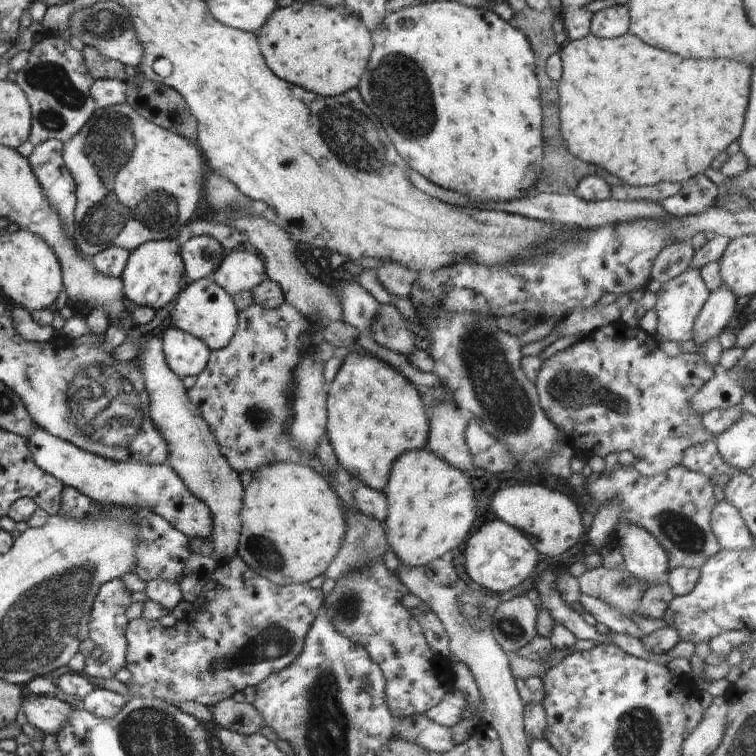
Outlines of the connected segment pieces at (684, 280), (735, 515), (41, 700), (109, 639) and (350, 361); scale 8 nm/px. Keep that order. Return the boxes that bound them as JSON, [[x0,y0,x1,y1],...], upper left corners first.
[[655,266,709,343],[711,501,753,549],[21,691,73,735],[82,579,132,679],[326,351,429,491]]

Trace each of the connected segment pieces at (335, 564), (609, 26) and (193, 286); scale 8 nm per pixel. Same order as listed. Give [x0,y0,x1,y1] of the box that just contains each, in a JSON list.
[[325,502,389,581],[591,5,629,39],[170,278,238,350]]

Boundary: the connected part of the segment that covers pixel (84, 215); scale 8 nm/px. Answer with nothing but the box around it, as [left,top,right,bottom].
[63,102,207,257]

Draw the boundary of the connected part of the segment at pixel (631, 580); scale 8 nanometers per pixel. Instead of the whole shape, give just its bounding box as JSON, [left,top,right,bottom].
[577,567,646,617]

